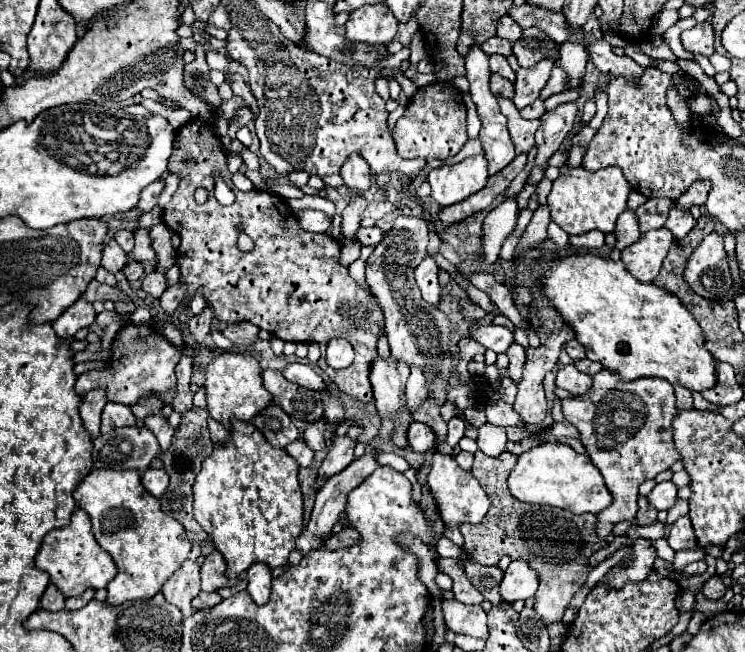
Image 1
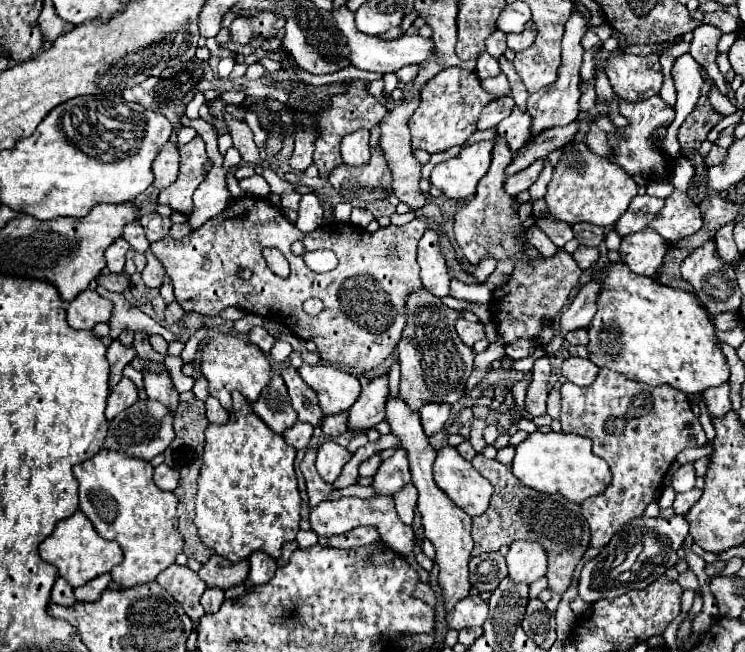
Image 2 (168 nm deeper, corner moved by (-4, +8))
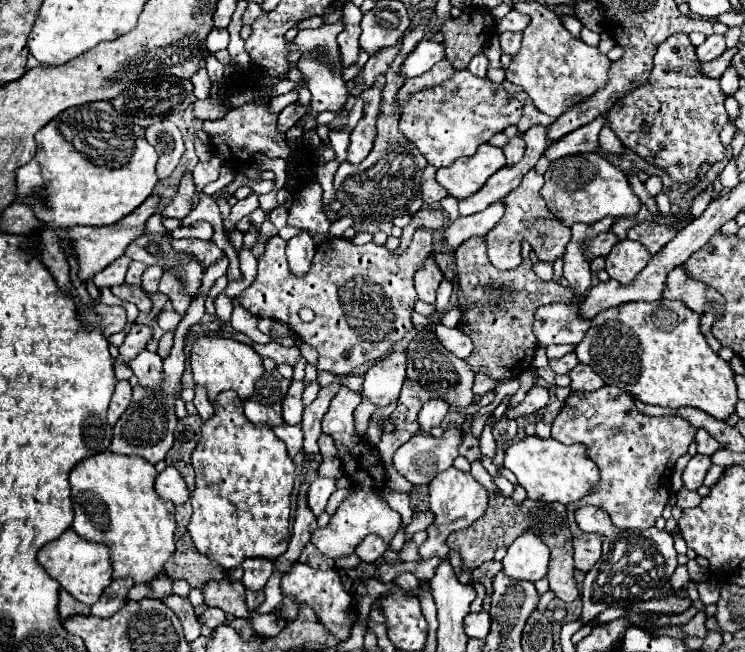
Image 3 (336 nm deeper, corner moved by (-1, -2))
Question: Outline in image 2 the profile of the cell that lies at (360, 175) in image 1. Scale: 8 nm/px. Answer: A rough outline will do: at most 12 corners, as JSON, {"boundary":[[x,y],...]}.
{"boundary":[[369,130],[347,134],[341,142],[343,162],[363,166],[371,158]]}

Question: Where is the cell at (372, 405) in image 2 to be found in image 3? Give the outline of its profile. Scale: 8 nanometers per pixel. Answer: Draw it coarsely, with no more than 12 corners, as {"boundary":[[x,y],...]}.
{"boundary":[[390,352],[364,374],[362,396],[378,408],[398,400],[406,352]]}

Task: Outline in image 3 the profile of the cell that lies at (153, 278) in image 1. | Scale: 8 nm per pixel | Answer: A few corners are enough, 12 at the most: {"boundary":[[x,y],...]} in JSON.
{"boundary":[[148,266],[142,274],[142,288],[158,292],[162,268]]}

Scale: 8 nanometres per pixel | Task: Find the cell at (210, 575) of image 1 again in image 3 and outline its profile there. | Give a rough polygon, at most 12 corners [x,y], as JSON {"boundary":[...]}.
{"boundary":[[242,582],[204,588],[204,602],[236,618],[248,618]]}

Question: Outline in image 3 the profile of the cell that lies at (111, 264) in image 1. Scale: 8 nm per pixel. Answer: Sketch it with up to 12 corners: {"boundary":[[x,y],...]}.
{"boundary":[[120,256],[94,276],[96,288],[124,284],[128,256]]}

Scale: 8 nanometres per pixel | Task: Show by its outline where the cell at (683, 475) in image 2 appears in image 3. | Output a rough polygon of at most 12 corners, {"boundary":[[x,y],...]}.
{"boundary":[[694,454],[682,474],[684,488],[698,490],[712,466],[710,456]]}

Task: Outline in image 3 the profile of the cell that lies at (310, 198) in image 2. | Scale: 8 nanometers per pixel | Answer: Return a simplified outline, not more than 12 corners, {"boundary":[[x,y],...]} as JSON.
{"boundary":[[308,232],[286,242],[288,268],[306,276],[314,258]]}

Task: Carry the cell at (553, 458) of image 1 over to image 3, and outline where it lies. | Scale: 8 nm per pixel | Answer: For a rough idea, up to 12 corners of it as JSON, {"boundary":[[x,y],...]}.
{"boundary":[[526,436],[504,452],[528,498],[570,504],[600,480],[580,444]]}

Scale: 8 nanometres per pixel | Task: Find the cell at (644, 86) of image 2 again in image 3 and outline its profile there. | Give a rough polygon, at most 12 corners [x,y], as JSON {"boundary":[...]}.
{"boundary":[[688,34],[608,112],[678,186],[724,158],[726,94]]}

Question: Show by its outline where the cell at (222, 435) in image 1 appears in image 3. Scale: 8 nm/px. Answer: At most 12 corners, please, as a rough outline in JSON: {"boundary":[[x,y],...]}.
{"boundary":[[196,386],[192,402],[200,418],[208,420],[214,414],[206,390]]}

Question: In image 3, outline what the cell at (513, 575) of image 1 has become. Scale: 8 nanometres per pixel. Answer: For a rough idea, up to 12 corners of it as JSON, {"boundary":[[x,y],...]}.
{"boundary":[[530,530],[504,556],[504,574],[536,582],[550,550]]}

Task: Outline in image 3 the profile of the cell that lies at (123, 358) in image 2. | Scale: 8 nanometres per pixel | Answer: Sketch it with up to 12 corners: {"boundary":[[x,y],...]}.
{"boundary":[[134,322],[116,362],[130,362],[152,340],[152,328]]}

